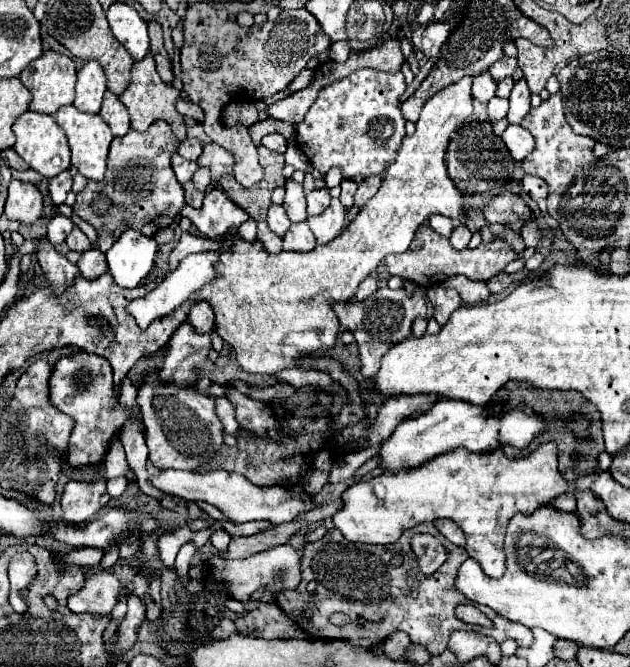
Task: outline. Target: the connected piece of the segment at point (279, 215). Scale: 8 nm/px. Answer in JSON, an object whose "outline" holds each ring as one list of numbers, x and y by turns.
{"outline":[[271,205,269,207,269,215,267,215,267,223,269,223,269,229,277,235,277,237,283,237,291,225,285,209,281,205]]}

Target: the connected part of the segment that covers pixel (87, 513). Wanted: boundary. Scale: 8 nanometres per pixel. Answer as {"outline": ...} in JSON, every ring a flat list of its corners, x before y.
{"outline":[[105,479,95,481,95,483,69,481,61,495,65,523,69,521,71,525,83,525,91,515,95,515,101,507,105,507,109,499,111,497,107,493]]}

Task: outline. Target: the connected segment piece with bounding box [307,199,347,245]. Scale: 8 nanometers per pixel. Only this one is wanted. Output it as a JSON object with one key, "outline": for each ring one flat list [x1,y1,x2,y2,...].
{"outline":[[331,199,331,205,321,215,309,217,307,223,309,223,311,231,315,233,317,243,325,245,325,243,333,241,337,235,341,235,345,215,347,215,347,209,341,205,341,201,339,199]]}

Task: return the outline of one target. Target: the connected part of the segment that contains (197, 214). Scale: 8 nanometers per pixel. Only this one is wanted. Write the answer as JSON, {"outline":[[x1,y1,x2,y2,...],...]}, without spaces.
{"outline":[[211,189,205,195,203,207,193,209,185,207,183,215,193,221,193,225,209,239,221,239,229,231,235,231,239,225,249,221,249,215,235,205,221,189]]}

